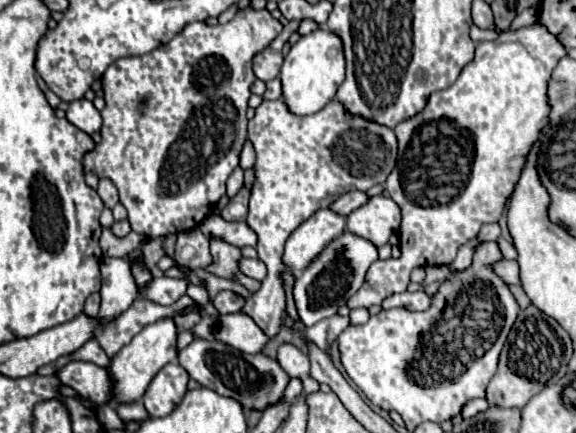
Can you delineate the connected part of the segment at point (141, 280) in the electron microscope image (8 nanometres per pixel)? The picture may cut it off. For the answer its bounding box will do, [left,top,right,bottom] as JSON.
[132,259,152,285]

